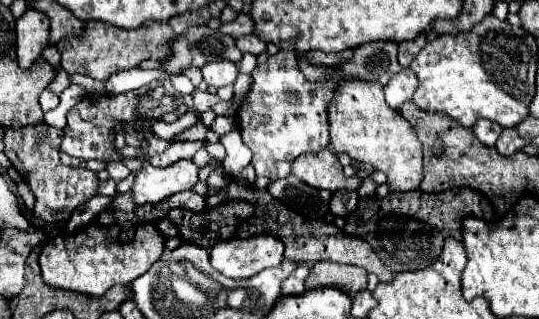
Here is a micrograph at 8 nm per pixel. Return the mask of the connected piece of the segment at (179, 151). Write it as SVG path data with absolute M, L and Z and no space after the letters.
M174 141L164 153L154 155L150 159L150 163L158 165L158 167L168 167L170 163L176 163L178 159L192 159L194 153L202 147L204 147L202 141Z

